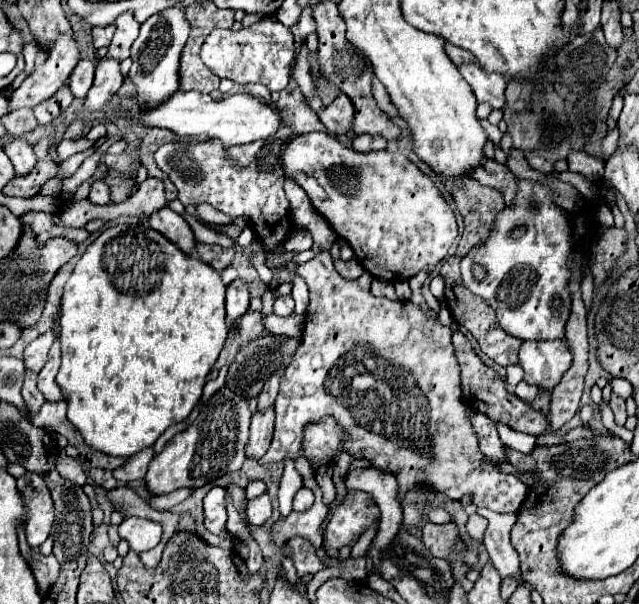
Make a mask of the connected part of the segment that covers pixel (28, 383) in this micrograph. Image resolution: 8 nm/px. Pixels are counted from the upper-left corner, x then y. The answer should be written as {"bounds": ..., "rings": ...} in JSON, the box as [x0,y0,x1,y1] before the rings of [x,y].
{"bounds":[21,370,45,414],"rings":[[[31,370],[25,372],[25,382],[23,382],[23,390],[21,390],[21,396],[25,400],[25,404],[29,406],[29,410],[35,414],[39,412],[41,404],[45,402],[45,398],[41,396],[41,392],[37,390],[37,374],[33,374]]]}

